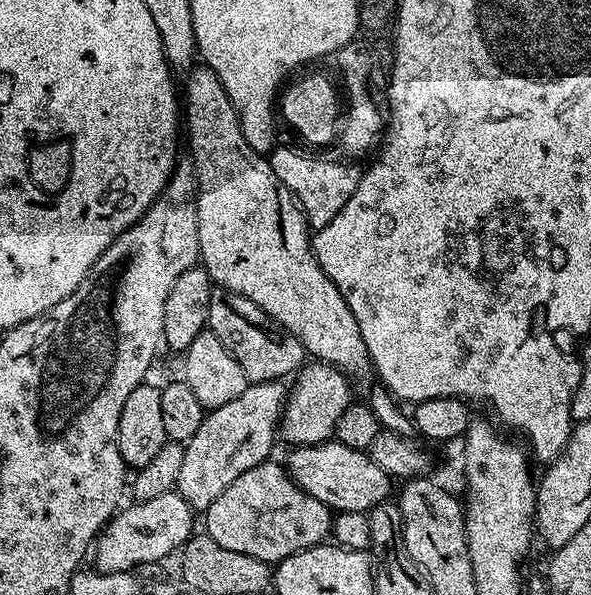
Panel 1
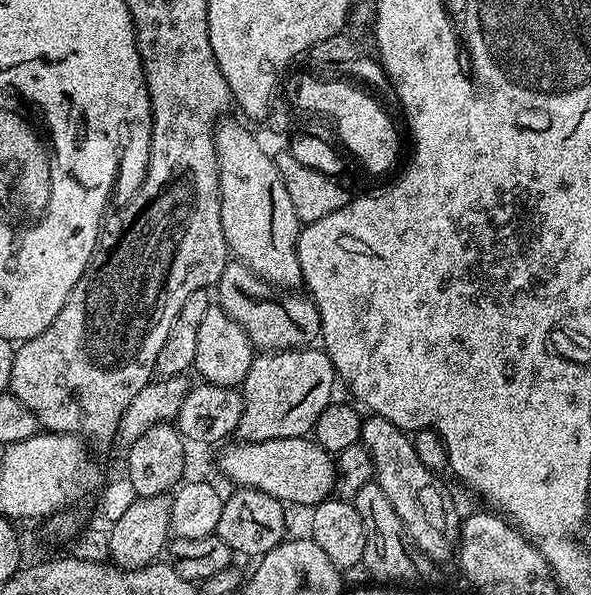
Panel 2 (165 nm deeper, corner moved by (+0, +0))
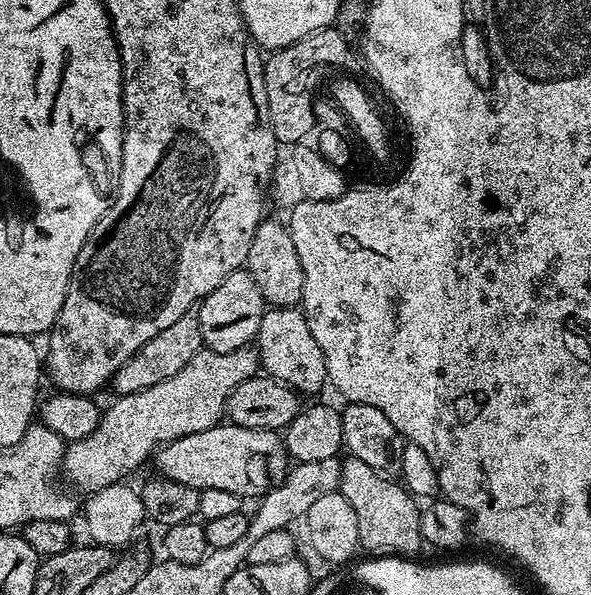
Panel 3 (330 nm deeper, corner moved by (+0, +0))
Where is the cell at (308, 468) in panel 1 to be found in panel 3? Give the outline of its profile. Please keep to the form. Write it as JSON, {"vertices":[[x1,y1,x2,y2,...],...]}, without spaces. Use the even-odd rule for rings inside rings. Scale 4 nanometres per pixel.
{"vertices":[[221,422,210,430,190,434,164,445,154,456,154,464,165,480,182,482,201,490,230,490,230,494,247,498,265,496,276,484,281,484,290,467,290,457,284,449,279,431,271,428,247,428,231,422]]}

